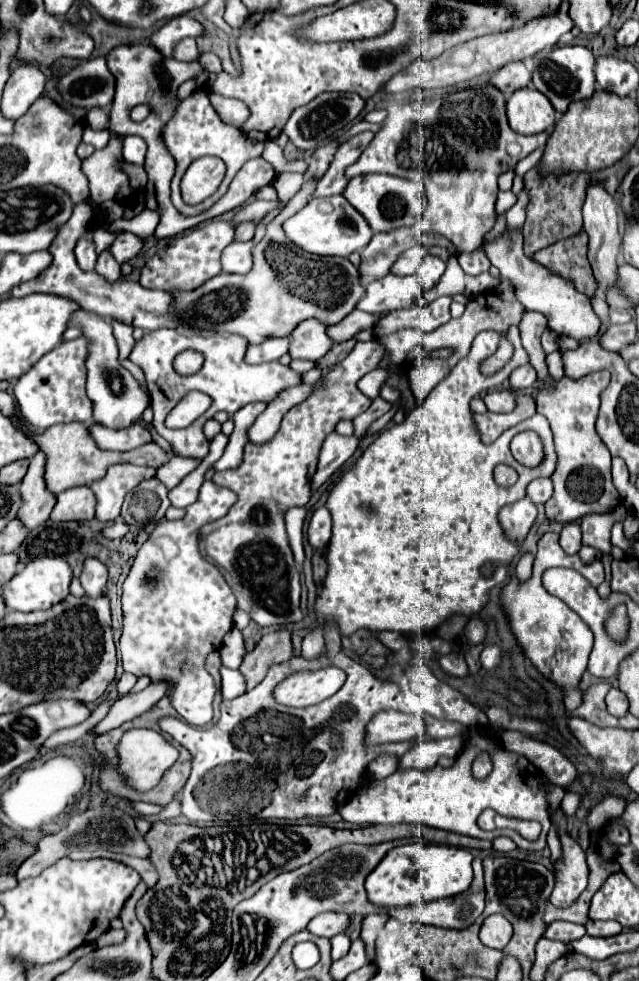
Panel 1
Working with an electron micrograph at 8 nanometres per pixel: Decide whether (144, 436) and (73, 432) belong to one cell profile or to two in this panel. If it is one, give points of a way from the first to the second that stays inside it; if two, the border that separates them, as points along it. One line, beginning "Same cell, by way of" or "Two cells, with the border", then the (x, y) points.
Two cells, with the border (87, 424), (88, 433), (96, 442), (96, 445), (104, 451), (128, 452), (136, 450), (146, 443), (153, 442)

